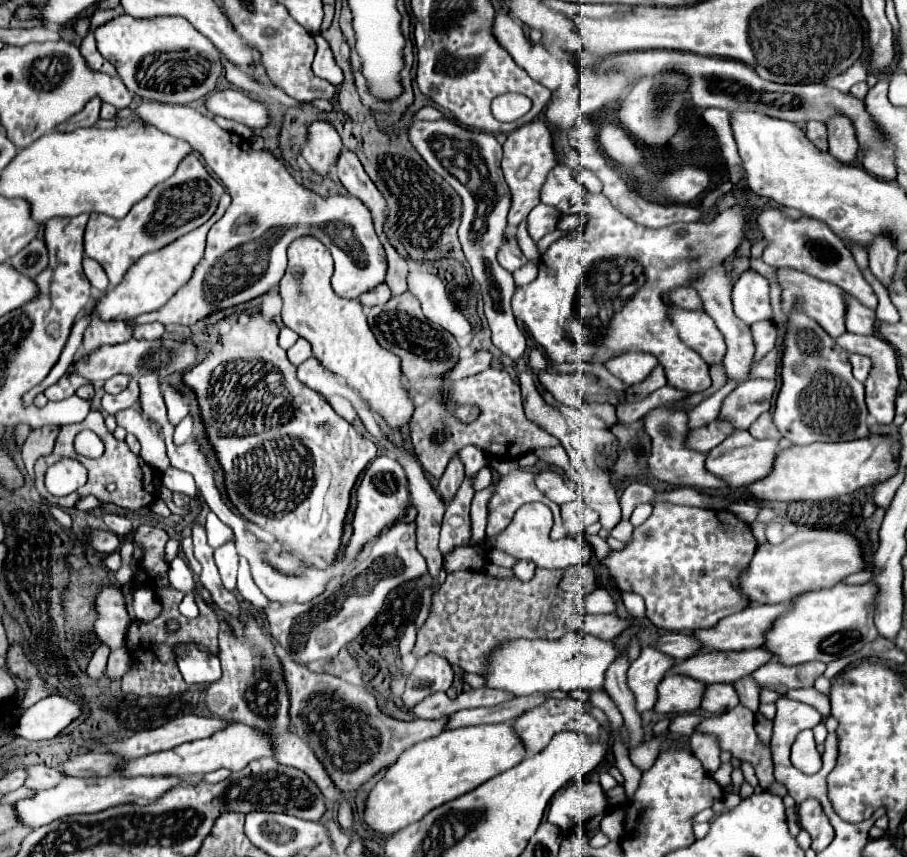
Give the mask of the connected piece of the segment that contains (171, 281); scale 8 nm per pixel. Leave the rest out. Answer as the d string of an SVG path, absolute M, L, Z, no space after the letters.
M225 193L219 201L217 211L213 213L213 217L203 223L201 227L197 227L197 231L189 231L189 235L183 235L181 239L173 241L171 245L167 245L161 251L153 251L149 255L143 255L125 275L125 279L121 281L119 287L113 287L109 291L105 291L105 295L99 299L95 313L101 319L113 321L113 319L133 319L141 313L149 313L149 311L157 311L161 309L193 275L195 265L199 263L199 259L203 257L205 251L205 239L207 239L207 231L211 229L211 225L225 213L225 209L229 207L231 197Z

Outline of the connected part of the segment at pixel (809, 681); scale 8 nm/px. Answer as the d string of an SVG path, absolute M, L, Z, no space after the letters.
M809 661L809 663L801 663L801 665L793 665L793 667L785 667L781 663L767 663L763 667L759 667L751 677L757 679L757 683L761 687L773 689L781 695L785 695L789 689L801 689L801 687L813 687L815 679L823 675L825 671L825 663L821 661Z

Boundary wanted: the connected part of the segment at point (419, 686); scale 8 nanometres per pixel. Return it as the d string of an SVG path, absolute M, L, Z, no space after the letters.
M429 653L421 657L413 669L413 673L407 677L407 689L403 693L403 701L407 707L417 705L421 699L435 691L445 691L453 683L453 667L447 659Z

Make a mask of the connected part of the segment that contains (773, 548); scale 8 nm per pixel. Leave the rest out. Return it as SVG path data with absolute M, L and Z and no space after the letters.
M799 527L795 535L787 537L779 545L763 543L749 565L749 569L741 575L741 589L743 593L755 601L755 603L787 603L795 599L797 595L803 595L805 591L815 591L823 587L835 587L839 581L843 581L847 575L863 571L865 559L859 539L853 533L847 531L833 531L833 529L819 529L817 527Z

